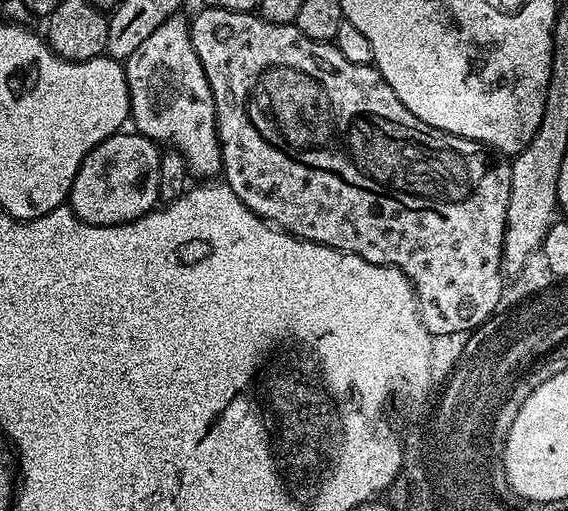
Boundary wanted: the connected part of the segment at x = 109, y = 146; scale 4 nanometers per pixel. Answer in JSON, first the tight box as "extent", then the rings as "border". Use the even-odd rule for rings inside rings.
{"extent":[68,131,161,226],"border":[[[137,131],[114,133],[97,144],[84,158],[80,170],[76,170],[68,197],[69,208],[75,216],[96,226],[133,222],[153,212],[159,203],[161,157],[159,145]]]}

